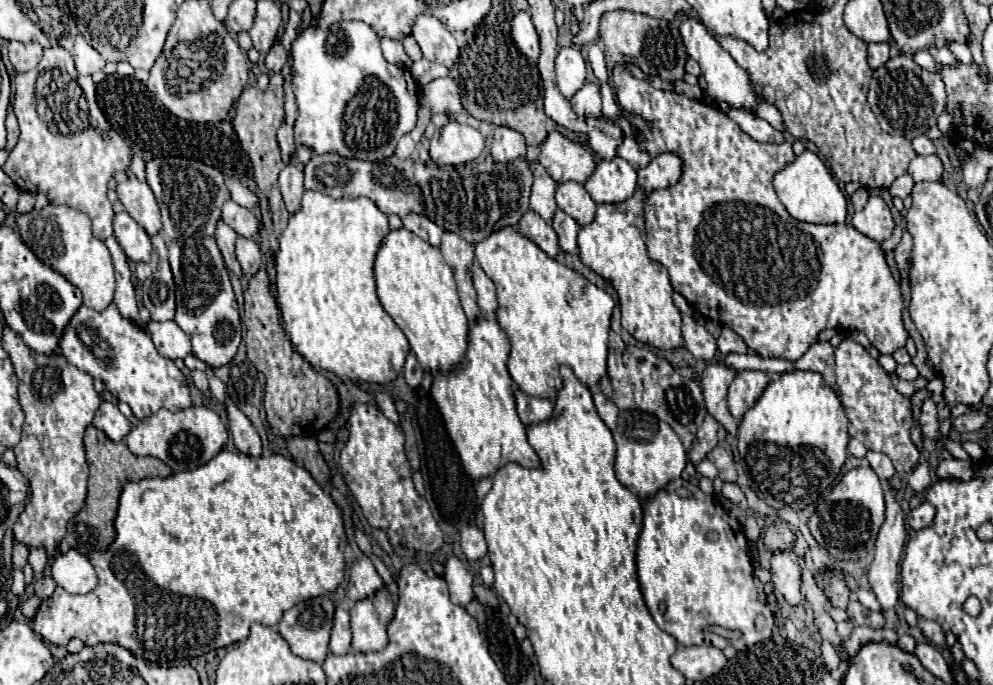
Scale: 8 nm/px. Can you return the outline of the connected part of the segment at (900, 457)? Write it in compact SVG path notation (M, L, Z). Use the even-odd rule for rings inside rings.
M845 338L835 348L835 374L841 392L841 404L847 408L849 436L857 438L867 450L887 454L899 474L913 470L919 462L919 450L911 442L911 400L895 390L889 372L885 372L859 342Z

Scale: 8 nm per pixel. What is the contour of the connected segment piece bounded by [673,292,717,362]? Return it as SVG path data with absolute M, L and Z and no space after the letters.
M673 294L673 300L681 312L683 318L683 338L685 338L685 348L699 360L713 360L715 352L717 352L717 344L715 338L705 330L705 326L701 326L695 318L693 308L689 306L689 302L681 296L681 294Z

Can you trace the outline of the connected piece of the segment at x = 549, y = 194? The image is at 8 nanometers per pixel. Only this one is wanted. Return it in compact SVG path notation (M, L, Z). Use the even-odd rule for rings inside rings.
M537 160L531 162L531 168L535 174L533 190L531 190L531 210L537 212L545 222L551 222L557 210L557 204L553 198L557 182L547 174L547 170Z

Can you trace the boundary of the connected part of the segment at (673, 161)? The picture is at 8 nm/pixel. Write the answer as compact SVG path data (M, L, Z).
M663 152L653 158L653 162L639 170L637 184L645 188L645 192L653 192L655 188L667 188L681 178L681 158L673 152Z

